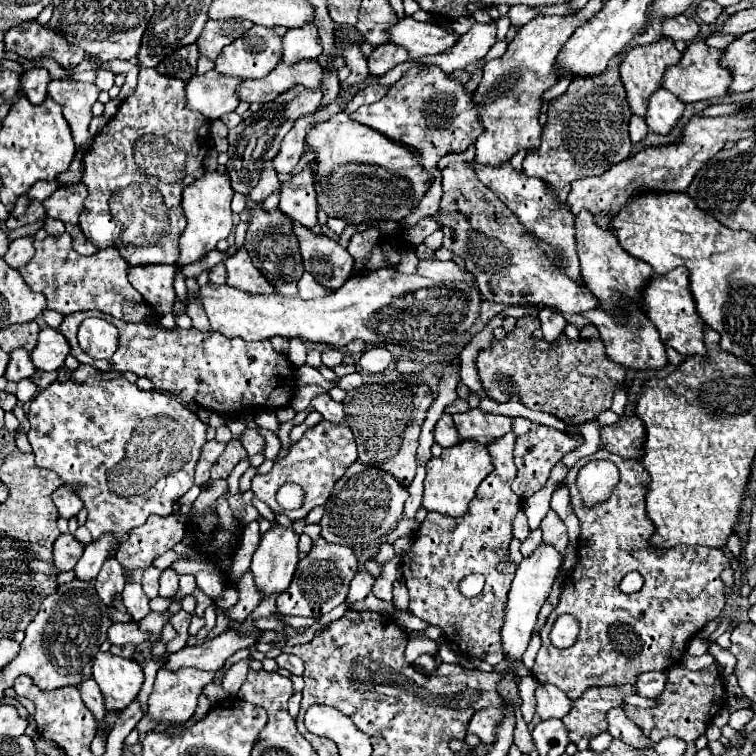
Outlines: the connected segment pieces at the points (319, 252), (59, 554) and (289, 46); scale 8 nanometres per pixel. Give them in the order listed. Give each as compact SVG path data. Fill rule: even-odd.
M292 221L294 235L300 243L300 253L304 259L304 269L316 277L322 285L338 289L350 277L354 269L354 259L346 247L330 239L324 233L314 233L312 229Z
M62 533L54 541L54 565L56 565L56 569L58 571L72 571L80 559L82 551L84 551L84 545L72 533Z
M312 23L288 29L286 35L282 37L282 43L284 43L284 53L280 63L286 65L298 63L300 59L316 59L322 53L322 43Z

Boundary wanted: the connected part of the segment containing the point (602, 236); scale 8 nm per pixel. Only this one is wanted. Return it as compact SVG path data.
M582 209L576 215L574 221L576 229L576 241L578 241L578 257L580 257L580 267L582 267L582 277L590 291L598 297L600 303L604 303L604 309L618 313L624 305L626 299L638 301L640 289L646 285L648 277L654 275L652 267L632 255L628 255L616 239L614 229L600 229L594 221L594 215L588 209Z

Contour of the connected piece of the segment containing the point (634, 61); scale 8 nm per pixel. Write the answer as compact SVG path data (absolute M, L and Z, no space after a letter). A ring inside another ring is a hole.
M660 37L660 41L654 41L650 45L638 45L638 47L632 47L624 61L620 63L620 77L622 77L622 83L626 87L626 97L628 97L628 105L632 109L634 115L642 115L646 113L646 107L648 107L648 97L650 93L654 93L660 83L662 83L662 73L668 65L674 65L676 61L680 61L682 53L674 47L674 41L670 37Z

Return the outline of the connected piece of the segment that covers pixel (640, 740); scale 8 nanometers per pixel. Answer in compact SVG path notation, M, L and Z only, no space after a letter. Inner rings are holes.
M614 707L608 711L608 733L616 739L622 739L624 743L632 747L648 747L652 741L640 733L640 729L626 717L622 707Z

